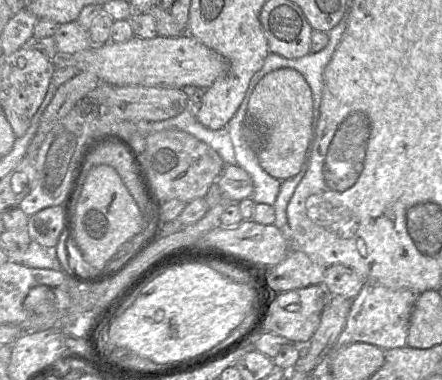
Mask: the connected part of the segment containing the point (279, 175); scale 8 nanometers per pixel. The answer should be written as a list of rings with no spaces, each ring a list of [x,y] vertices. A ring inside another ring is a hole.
[[[281,68],[267,74],[255,87],[242,125],[242,136],[256,153],[260,166],[272,177],[285,181],[295,177],[305,161],[312,137],[314,116],[312,90],[303,75],[291,68]]]

